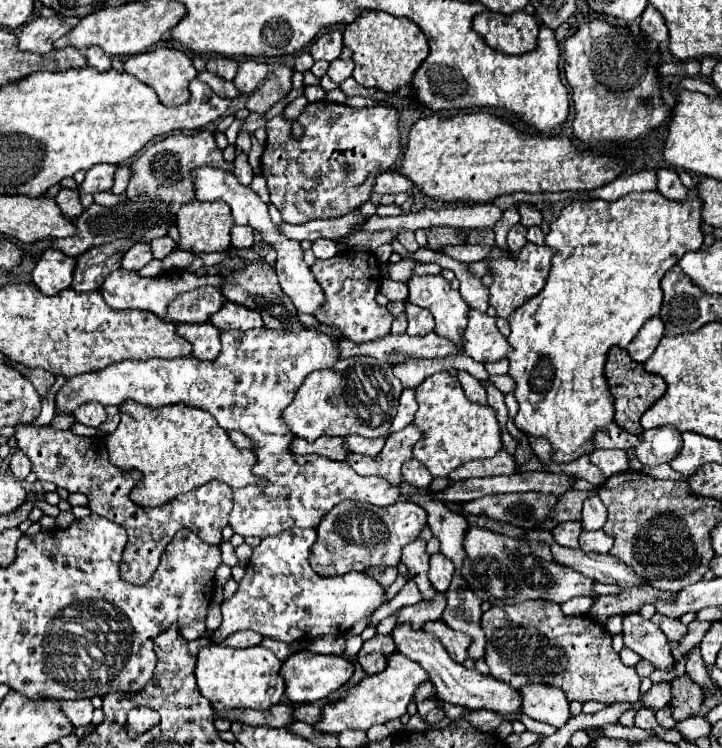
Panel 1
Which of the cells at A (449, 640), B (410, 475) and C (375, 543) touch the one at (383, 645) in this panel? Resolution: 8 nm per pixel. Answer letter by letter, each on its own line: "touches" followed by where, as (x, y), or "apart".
A: apart
B: apart
C: apart

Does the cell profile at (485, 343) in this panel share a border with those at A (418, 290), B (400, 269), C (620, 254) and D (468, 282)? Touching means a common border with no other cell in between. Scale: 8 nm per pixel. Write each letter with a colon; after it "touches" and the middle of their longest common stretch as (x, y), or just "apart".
A: touches (464, 328)
B: apart
C: touches (510, 347)
D: touches (477, 309)

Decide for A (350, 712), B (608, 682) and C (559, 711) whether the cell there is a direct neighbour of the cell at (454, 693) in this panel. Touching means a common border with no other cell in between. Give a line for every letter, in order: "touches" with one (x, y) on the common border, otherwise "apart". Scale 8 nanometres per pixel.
A: touches (415, 662)
B: touches (504, 682)
C: touches (522, 701)

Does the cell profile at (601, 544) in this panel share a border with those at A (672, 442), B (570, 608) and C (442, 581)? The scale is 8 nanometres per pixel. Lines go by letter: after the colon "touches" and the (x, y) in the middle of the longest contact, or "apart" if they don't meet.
A: apart
B: apart
C: apart

